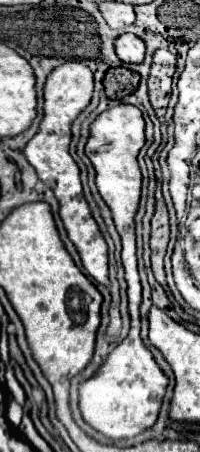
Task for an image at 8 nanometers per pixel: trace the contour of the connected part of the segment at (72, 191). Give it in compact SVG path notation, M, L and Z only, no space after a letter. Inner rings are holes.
M68 61L68 63L62 63L60 67L56 67L44 83L44 117L42 117L42 123L38 127L38 133L26 143L24 155L26 155L28 163L34 167L36 175L42 179L42 183L48 185L54 191L54 195L60 203L62 223L68 231L70 241L74 243L74 247L80 253L84 269L98 283L108 285L108 247L106 247L104 235L100 233L100 229L98 229L98 225L96 225L96 221L90 213L90 207L84 199L78 165L74 163L74 159L68 153L68 145L70 145L70 137L72 137L70 125L88 107L90 97L92 97L92 89L94 89L92 71L84 63Z

